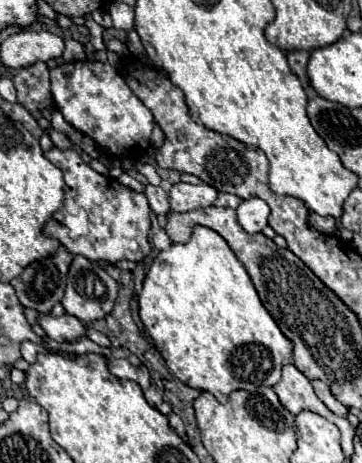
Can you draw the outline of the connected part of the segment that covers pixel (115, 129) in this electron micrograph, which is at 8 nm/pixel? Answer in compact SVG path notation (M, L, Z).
M74 61L60 63L50 71L52 97L56 109L64 119L78 131L92 137L102 149L126 157L146 152L134 152L134 147L142 150L150 140L154 129L154 117L150 109L128 89L126 81L116 73L110 63L102 61Z

